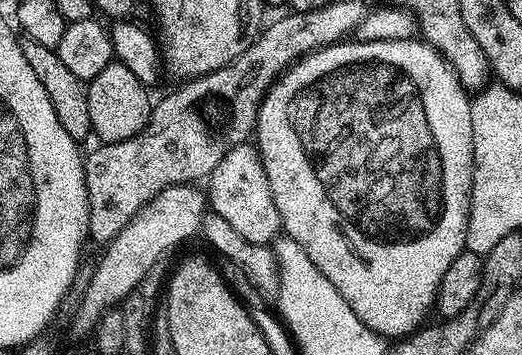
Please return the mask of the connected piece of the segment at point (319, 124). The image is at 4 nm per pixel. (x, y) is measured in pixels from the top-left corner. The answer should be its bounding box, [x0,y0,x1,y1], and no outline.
[256,39,474,338]

